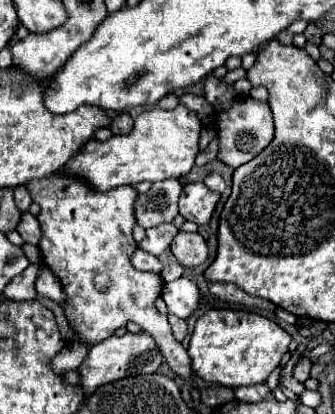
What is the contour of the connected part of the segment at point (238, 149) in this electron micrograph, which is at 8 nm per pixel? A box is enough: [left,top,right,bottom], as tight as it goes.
[216,97,274,169]

